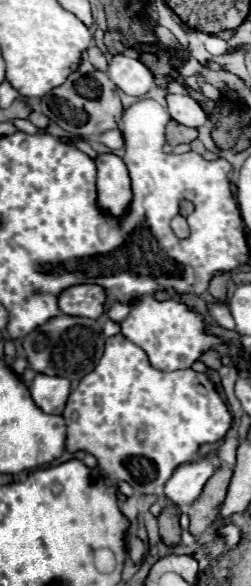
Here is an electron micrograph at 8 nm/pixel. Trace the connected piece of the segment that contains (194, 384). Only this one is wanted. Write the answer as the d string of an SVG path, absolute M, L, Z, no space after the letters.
M120 334L106 340L104 356L96 368L80 380L78 388L70 392L62 416L66 420L66 450L90 452L96 456L98 468L106 478L124 480L138 494L152 494L156 486L164 486L180 464L192 460L200 444L220 442L232 426L232 414L206 374L190 368L160 372L148 362L142 348Z

